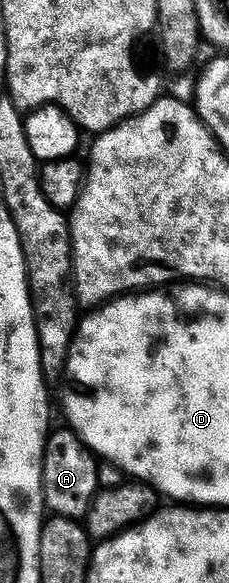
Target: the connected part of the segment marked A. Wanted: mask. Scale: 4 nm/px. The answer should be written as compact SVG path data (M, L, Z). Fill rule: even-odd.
M69 428L56 430L47 437L46 454L42 457L42 497L44 506L51 515L59 518L82 520L85 519L86 513L90 511L90 506L94 502L94 495L99 493L100 490L100 485L98 486L98 465L100 465L100 462L94 451L89 450L73 430Z

